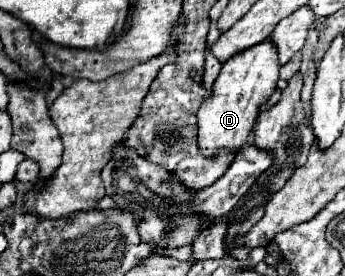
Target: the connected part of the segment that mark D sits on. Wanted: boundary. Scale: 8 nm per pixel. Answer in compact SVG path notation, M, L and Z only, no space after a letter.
M271 36L251 48L245 48L231 56L227 64L223 64L215 84L213 94L197 112L197 128L199 128L199 150L201 154L213 156L219 148L241 150L247 142L247 136L255 124L255 116L259 114L259 106L273 94L279 80L279 56L277 46Z

